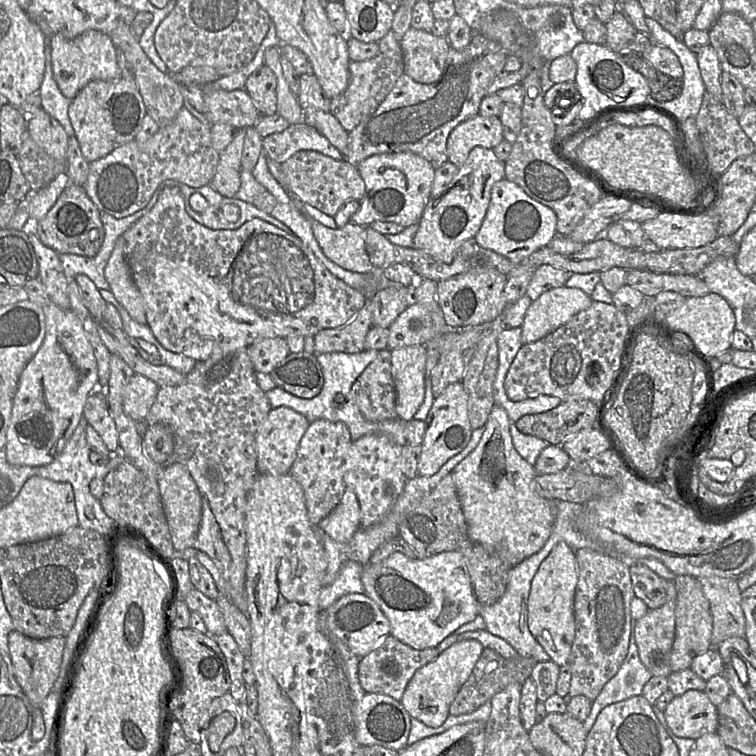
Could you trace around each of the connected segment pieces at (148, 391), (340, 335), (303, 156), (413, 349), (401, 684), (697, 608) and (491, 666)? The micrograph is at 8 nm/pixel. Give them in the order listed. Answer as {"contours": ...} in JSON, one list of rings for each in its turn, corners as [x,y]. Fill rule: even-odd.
{"contours":[[[[141,374],[131,377],[126,386],[123,408],[125,413],[133,420],[144,421],[151,406],[156,400],[159,386]]],[[[371,298],[346,325],[323,329],[314,337],[316,355],[332,352],[356,354],[363,352],[366,337],[372,328]]],[[[312,150],[295,153],[282,164],[288,179],[288,187],[303,203],[334,217],[339,209],[350,200],[361,201],[366,187],[357,166],[346,160],[334,160]]],[[[412,345],[391,350],[391,374],[396,389],[397,417],[408,422],[425,397],[426,345]]],[[[389,634],[370,653],[360,658],[358,664],[359,683],[365,693],[384,694],[400,701],[416,671],[433,661],[438,655],[436,647],[416,650]]],[[[677,576],[673,579],[676,587],[675,638],[670,652],[672,672],[690,668],[694,658],[712,647],[712,615],[710,605],[704,596],[700,579],[691,576]]],[[[484,648],[471,675],[452,701],[449,707],[449,715],[459,716],[474,712],[484,703],[490,702],[495,694],[505,689],[509,684],[518,683],[522,685],[526,679],[530,678],[531,672],[537,663],[531,657],[504,658],[495,650]]]]}

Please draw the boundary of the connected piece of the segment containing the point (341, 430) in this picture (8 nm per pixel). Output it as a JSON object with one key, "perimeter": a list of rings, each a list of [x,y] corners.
{"perimeter":[[[317,419],[309,424],[299,443],[290,473],[303,489],[308,518],[315,526],[334,510],[346,491],[344,465],[352,442],[345,423]]]}

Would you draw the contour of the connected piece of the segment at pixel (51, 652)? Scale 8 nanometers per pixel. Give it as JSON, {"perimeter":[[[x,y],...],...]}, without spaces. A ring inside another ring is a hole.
{"perimeter":[[[12,630],[8,635],[8,647],[14,677],[31,704],[40,704],[52,691],[54,682],[59,676],[66,637],[33,639]]]}

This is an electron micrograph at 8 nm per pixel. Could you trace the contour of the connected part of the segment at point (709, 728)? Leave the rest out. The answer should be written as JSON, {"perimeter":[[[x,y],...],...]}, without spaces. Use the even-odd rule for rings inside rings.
{"perimeter":[[[689,690],[675,697],[663,711],[663,724],[671,736],[688,739],[716,733],[718,727],[718,708],[709,700],[704,691]]]}

